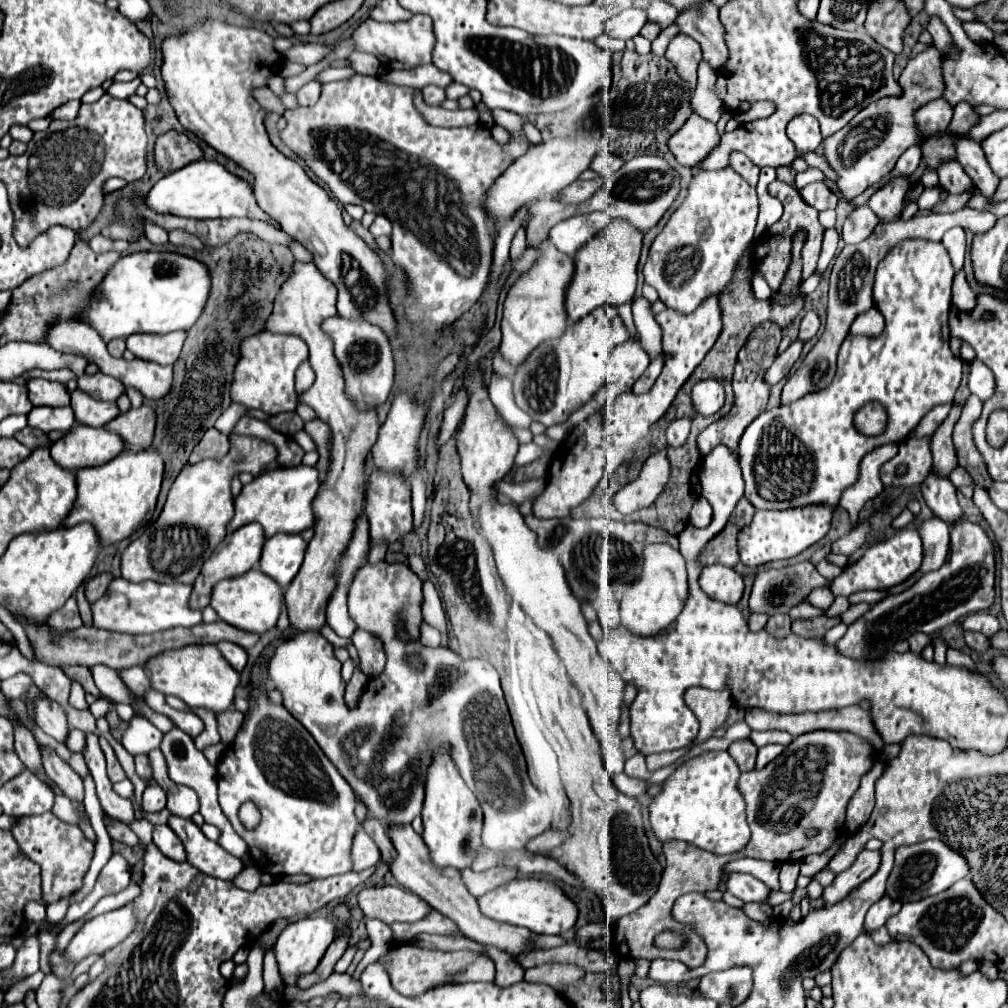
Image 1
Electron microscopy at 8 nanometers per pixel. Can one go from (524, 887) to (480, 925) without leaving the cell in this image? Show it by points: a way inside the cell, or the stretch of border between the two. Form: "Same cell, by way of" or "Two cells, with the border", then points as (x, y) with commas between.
Two cells, with the border (478, 899), (478, 907), (481, 909), (481, 912), (491, 920), (522, 926), (528, 928), (531, 932), (536, 932), (538, 935)

